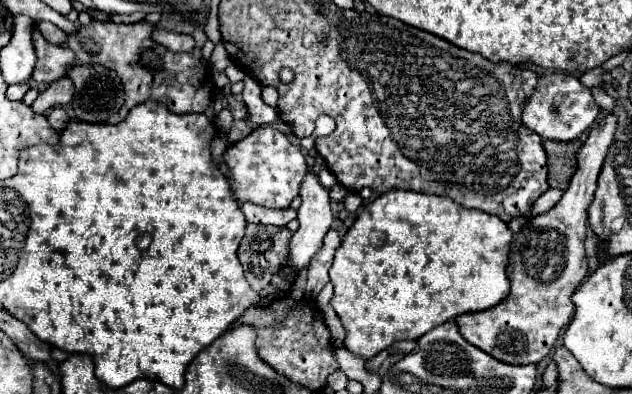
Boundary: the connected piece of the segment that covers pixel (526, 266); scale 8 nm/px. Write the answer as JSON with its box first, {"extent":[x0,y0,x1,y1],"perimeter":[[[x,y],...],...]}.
{"extent":[456,113,616,363],"perimeter":[[[606,113],[592,127],[588,139],[580,147],[578,171],[574,173],[560,203],[542,215],[530,217],[528,223],[514,235],[506,267],[512,283],[510,295],[492,309],[456,317],[462,337],[502,363],[540,363],[552,351],[560,331],[574,317],[572,293],[588,275],[588,259],[584,251],[588,205],[592,203],[606,151],[614,141],[614,131],[616,117]]]}

